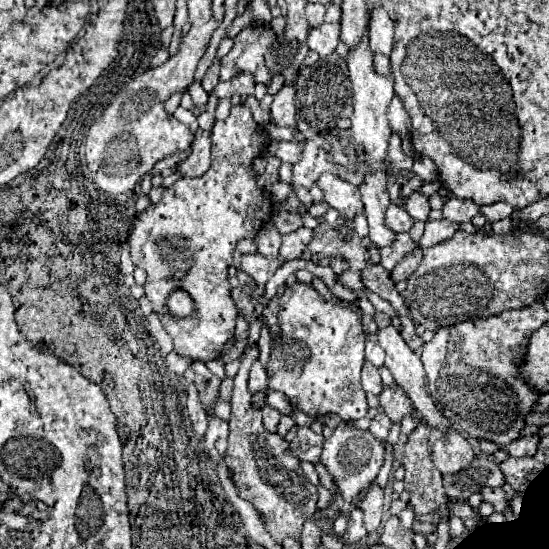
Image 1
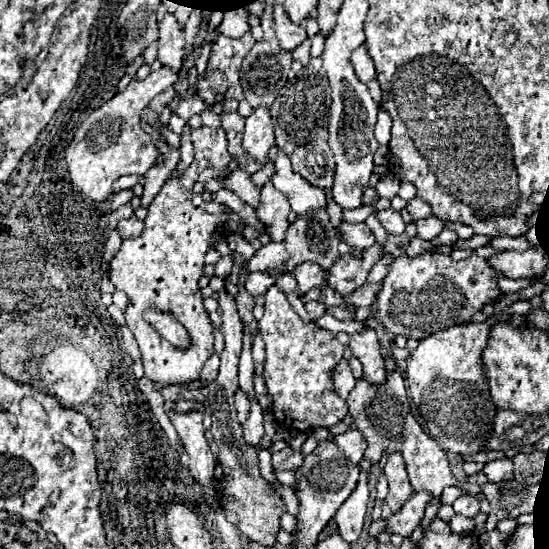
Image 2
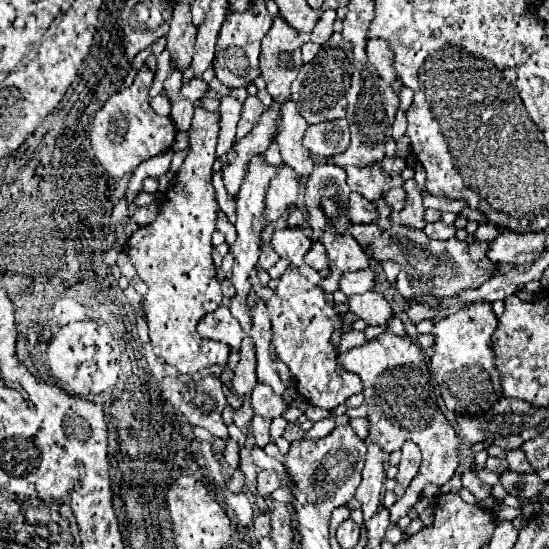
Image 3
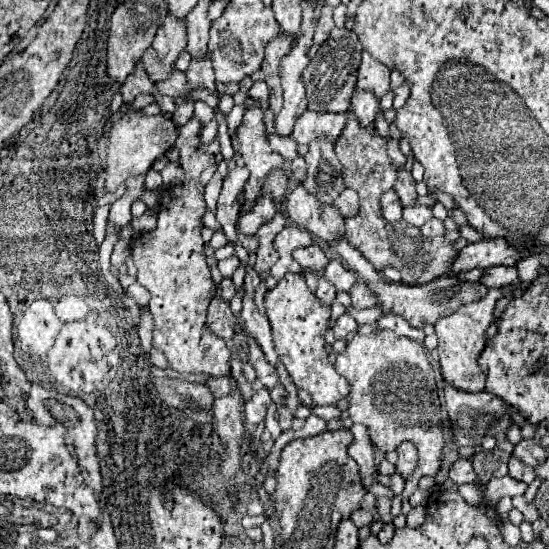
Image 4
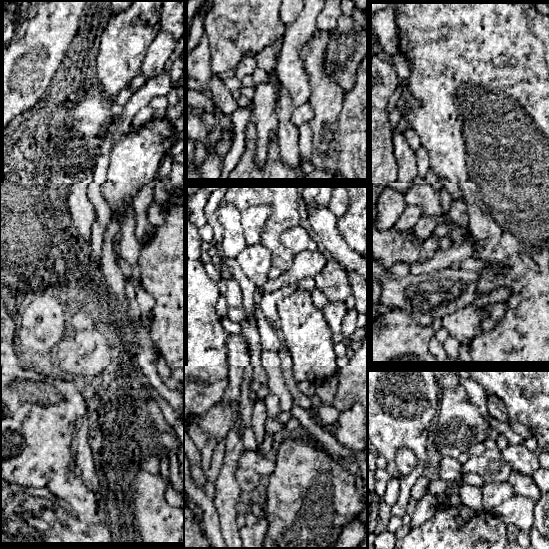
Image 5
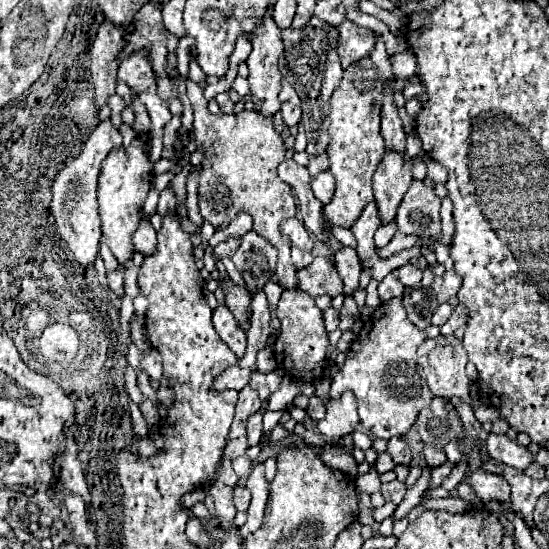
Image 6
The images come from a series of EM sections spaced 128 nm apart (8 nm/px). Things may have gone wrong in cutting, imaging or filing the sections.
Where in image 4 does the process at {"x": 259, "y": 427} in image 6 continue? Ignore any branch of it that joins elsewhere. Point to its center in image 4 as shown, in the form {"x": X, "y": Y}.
{"x": 255, "y": 409}

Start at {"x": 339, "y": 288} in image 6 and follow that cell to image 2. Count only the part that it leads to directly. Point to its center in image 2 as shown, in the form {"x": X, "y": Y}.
{"x": 363, "y": 297}

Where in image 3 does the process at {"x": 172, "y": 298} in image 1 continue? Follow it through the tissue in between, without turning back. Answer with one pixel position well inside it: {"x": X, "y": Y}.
{"x": 219, "y": 326}

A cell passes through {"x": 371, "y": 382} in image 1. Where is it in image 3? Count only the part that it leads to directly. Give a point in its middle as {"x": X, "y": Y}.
{"x": 351, "y": 338}

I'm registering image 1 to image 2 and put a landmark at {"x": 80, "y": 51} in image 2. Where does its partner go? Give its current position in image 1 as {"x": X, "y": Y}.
{"x": 99, "y": 33}

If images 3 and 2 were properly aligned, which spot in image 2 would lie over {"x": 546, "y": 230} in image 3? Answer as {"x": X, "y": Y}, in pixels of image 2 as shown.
{"x": 527, "y": 247}

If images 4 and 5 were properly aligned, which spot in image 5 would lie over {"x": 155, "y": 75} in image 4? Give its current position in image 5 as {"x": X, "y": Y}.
{"x": 159, "y": 77}

